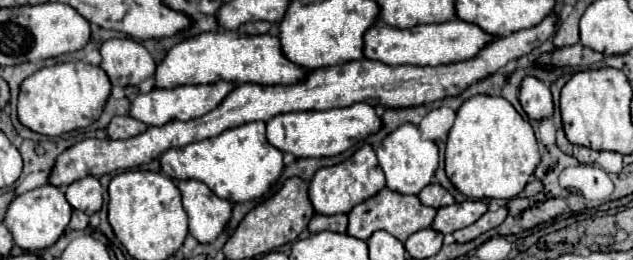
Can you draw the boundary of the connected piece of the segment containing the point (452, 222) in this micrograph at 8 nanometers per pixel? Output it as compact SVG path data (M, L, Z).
M465 200L461 204L443 206L437 210L437 216L435 216L435 222L431 224L431 228L441 234L449 234L449 232L455 232L459 228L473 224L485 212L487 212L487 204L481 200Z

